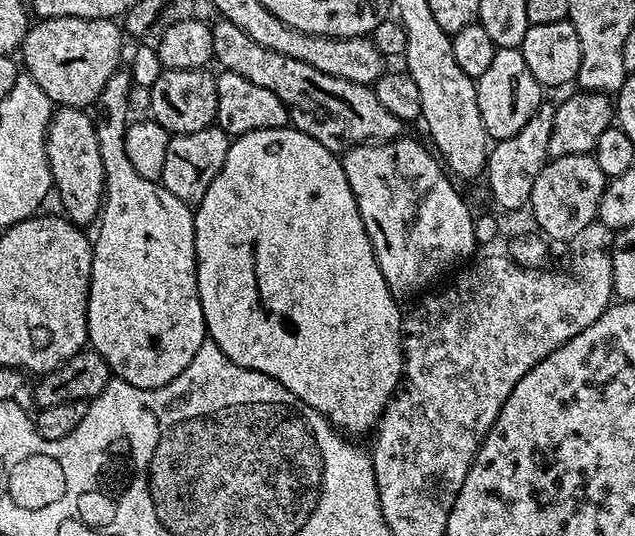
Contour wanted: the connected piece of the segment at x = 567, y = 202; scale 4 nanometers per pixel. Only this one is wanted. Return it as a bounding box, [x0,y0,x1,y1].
[529,153,608,239]

